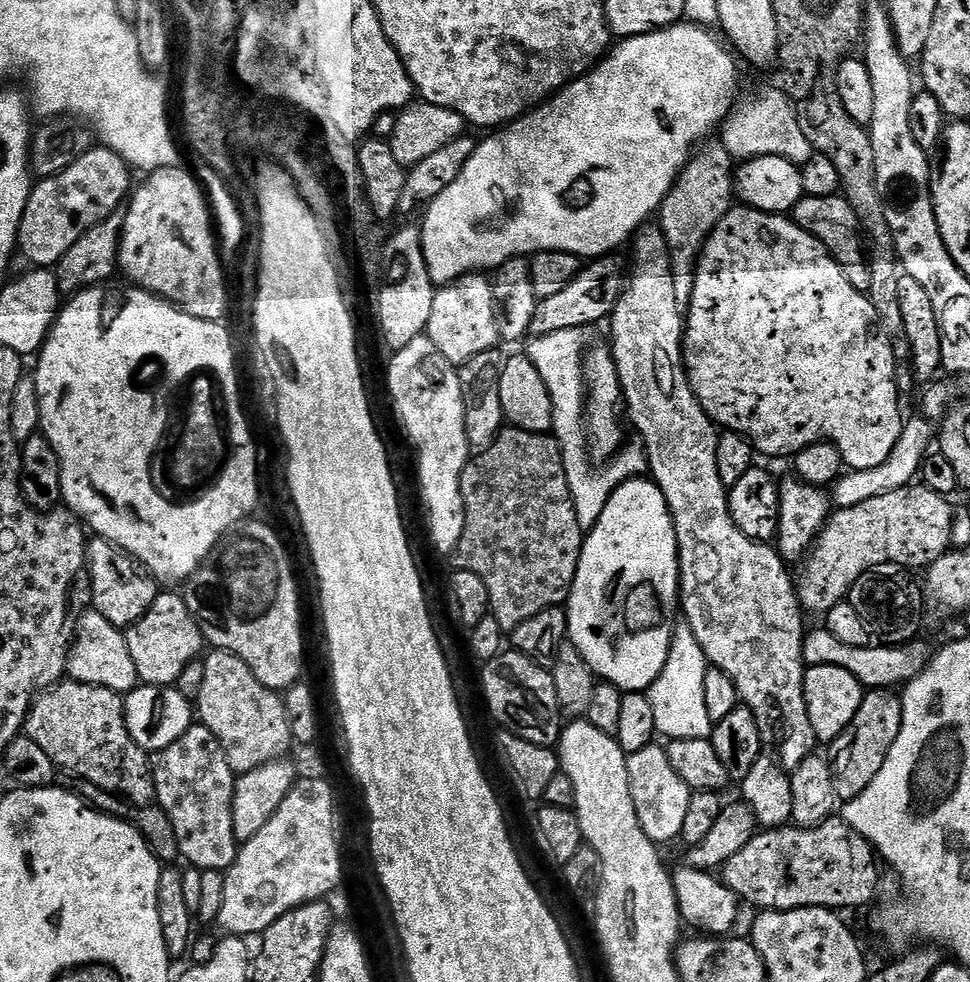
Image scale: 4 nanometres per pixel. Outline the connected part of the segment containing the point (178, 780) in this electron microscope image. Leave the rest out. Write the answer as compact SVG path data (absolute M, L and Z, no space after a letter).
M196 722L191 728L174 742L174 746L166 746L166 750L155 753L151 761L152 781L156 787L156 804L174 822L174 834L178 838L178 850L181 857L191 867L205 872L224 872L236 861L238 842L234 838L234 814L232 799L237 773L233 772L230 762L226 762L226 754L219 742L210 734L205 724Z

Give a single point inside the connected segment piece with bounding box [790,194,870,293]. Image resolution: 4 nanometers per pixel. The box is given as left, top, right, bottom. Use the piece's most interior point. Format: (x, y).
(831, 219)

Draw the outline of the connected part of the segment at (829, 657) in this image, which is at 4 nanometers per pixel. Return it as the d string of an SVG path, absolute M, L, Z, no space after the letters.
M826 630L809 631L804 638L804 663L808 668L842 666L842 670L850 670L850 674L854 674L854 678L858 678L858 682L866 690L896 690L901 686L907 686L911 680L921 676L930 663L930 652L927 652L920 645L920 642L913 642L907 646L879 647L855 648L854 646L846 646L842 642L838 642L838 638L834 638Z

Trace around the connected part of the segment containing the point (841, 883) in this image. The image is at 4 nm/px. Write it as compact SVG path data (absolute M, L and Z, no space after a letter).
M829 818L822 821L813 828L800 828L797 826L785 826L775 830L764 830L753 836L750 843L742 846L742 850L738 850L738 854L734 854L734 858L730 858L725 862L722 869L722 879L724 885L728 887L732 893L741 901L749 900L756 910L770 911L790 911L795 908L829 908L833 910L841 910L840 908L860 908L863 904L868 904L876 896L876 891L880 888L880 868L878 857L875 849L868 840L862 838L849 824L842 818Z

